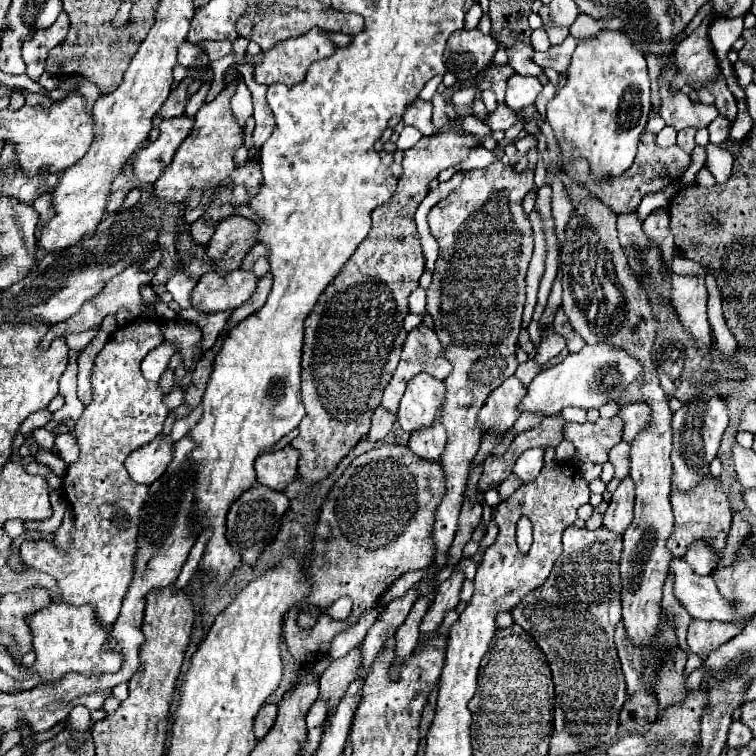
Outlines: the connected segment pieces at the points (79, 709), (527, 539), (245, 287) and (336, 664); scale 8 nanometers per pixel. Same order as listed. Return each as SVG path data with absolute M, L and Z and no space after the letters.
M76 706L70 716L68 716L68 724L66 728L76 728L76 730L88 730L92 726L92 718L90 712L84 706Z
M522 516L518 520L518 550L522 554L528 554L530 546L532 546L532 522L526 516Z
M234 270L228 276L208 272L198 280L190 294L192 308L200 310L202 314L236 310L254 294L256 282L258 278L252 276L252 272Z
M352 648L344 658L332 660L332 664L320 676L320 698L326 700L326 710L332 712L336 708L336 700L344 696L344 688L360 676L360 662L362 662L362 648Z

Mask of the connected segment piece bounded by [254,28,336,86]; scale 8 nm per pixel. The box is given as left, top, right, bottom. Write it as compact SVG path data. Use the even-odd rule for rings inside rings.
M316 28L308 30L308 32L302 34L302 36L282 40L280 44L276 44L276 46L272 46L270 50L262 52L262 60L260 60L260 64L256 64L256 70L254 70L254 80L256 80L258 84L266 84L266 86L276 84L276 82L282 82L282 84L286 84L286 86L294 86L294 84L298 84L298 82L304 80L306 70L308 70L308 66L310 66L312 62L332 56L334 48L336 48L336 46L328 40L326 32L324 32L324 30L316 30Z

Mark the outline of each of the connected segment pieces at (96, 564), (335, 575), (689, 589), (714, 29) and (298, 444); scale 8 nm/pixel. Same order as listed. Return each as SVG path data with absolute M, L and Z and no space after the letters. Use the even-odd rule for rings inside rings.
M136 318L118 328L100 350L92 368L92 402L76 422L80 458L68 466L64 476L64 490L74 510L70 548L60 550L44 540L26 540L20 548L26 566L56 578L62 602L94 606L94 616L102 626L116 622L124 592L132 580L138 512L148 494L146 486L136 484L128 476L124 460L162 432L162 424L170 412L162 402L164 392L160 386L148 382L140 372L144 356L160 344L160 324Z
M384 444L352 460L328 492L320 510L314 536L314 558L306 570L310 594L284 616L284 638L298 664L308 666L324 660L332 638L354 624L396 578L432 564L434 544L430 532L436 506L444 496L444 482L442 464L420 460L408 446ZM342 596L352 600L352 614L348 620L334 620L322 614L310 630L296 626L296 616L302 606L316 604L326 610Z
M674 558L668 576L674 576L674 596L692 618L732 622L734 606L720 596L712 576L698 576L682 558Z
M740 16L740 18L732 18L732 20L730 18L726 18L726 20L718 18L714 24L711 24L708 33L721 72L726 78L726 84L738 100L738 118L744 118L744 126L746 126L746 94L740 88L733 72L733 64L727 58L728 50L742 36L742 30L744 30L744 18Z
M452 130L444 134L424 136L412 148L404 150L404 172L400 176L398 188L388 200L372 212L372 232L366 236L364 244L356 248L344 268L336 274L336 278L328 284L328 288L320 294L316 306L304 320L304 350L302 350L302 402L306 408L306 416L300 422L300 436L292 442L292 446L300 452L298 474L306 480L306 484L316 484L328 478L340 460L364 438L370 430L370 418L374 410L380 406L382 392L388 386L390 378L400 360L402 344L408 336L404 330L404 318L410 312L408 296L418 288L418 280L424 272L424 258L420 240L416 234L414 212L428 194L428 184L444 170L462 160L466 160L468 152L478 146L480 140L472 134L460 136Z

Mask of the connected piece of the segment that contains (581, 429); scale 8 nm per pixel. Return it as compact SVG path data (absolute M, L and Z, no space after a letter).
M614 416L586 424L566 424L564 438L574 442L582 464L604 464L608 462L608 452L622 440L622 420Z

